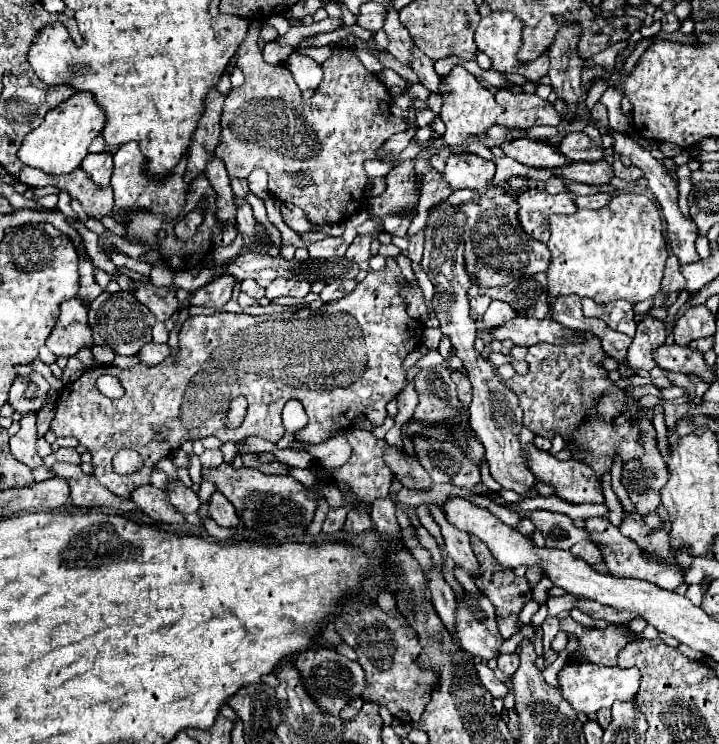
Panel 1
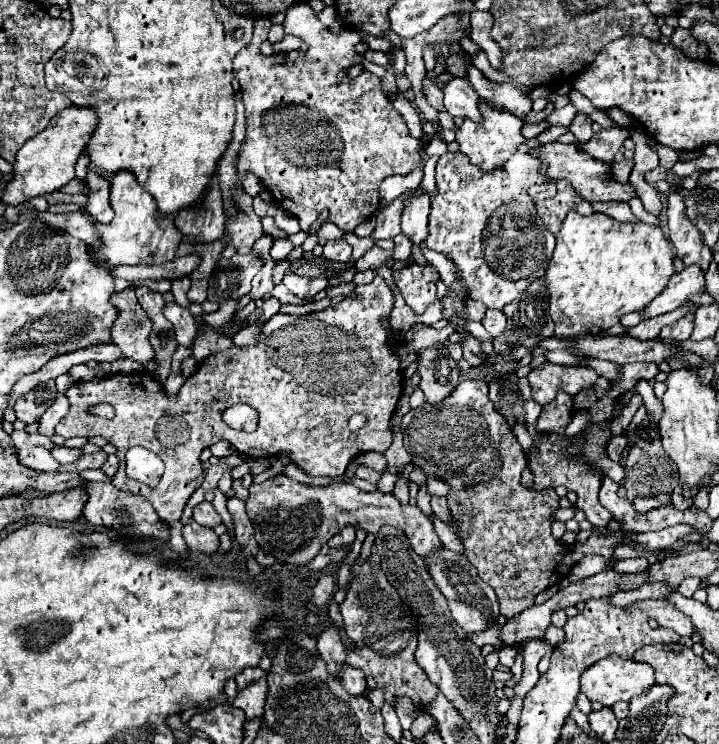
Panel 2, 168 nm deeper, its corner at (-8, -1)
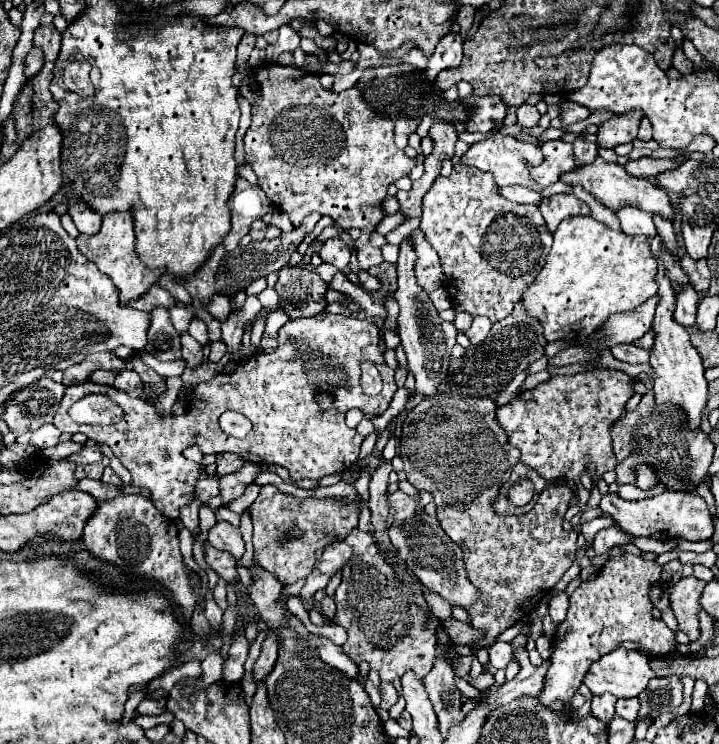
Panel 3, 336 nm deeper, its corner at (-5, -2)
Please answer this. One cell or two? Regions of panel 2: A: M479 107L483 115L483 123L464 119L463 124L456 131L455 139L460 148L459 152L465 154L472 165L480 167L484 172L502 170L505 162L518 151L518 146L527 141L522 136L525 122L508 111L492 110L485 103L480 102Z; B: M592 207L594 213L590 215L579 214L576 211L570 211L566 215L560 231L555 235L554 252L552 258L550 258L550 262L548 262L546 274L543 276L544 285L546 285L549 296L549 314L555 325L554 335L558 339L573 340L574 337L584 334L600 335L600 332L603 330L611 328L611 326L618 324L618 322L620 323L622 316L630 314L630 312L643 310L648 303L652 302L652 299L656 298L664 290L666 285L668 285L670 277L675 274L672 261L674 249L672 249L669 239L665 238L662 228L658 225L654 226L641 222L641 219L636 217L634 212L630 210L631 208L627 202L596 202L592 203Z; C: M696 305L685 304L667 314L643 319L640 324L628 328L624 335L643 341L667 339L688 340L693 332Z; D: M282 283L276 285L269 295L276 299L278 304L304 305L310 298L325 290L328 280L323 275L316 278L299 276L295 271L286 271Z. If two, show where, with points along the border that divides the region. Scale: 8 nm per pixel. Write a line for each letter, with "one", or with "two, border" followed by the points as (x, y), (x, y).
A: one
B: two, border (594, 213), (606, 213), (622, 222), (639, 221)
C: two, border (694, 313), (687, 312), (676, 321), (665, 325), (659, 332), (659, 338)
D: two, border (282, 282), (293, 294), (307, 299)

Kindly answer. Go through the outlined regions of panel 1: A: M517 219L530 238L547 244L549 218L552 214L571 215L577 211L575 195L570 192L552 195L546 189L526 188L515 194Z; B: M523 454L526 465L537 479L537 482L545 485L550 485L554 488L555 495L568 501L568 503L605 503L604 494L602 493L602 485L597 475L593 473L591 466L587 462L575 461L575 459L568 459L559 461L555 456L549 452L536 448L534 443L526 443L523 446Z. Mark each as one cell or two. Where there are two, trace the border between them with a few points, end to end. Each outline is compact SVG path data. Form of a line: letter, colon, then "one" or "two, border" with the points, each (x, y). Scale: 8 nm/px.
A: one
B: one

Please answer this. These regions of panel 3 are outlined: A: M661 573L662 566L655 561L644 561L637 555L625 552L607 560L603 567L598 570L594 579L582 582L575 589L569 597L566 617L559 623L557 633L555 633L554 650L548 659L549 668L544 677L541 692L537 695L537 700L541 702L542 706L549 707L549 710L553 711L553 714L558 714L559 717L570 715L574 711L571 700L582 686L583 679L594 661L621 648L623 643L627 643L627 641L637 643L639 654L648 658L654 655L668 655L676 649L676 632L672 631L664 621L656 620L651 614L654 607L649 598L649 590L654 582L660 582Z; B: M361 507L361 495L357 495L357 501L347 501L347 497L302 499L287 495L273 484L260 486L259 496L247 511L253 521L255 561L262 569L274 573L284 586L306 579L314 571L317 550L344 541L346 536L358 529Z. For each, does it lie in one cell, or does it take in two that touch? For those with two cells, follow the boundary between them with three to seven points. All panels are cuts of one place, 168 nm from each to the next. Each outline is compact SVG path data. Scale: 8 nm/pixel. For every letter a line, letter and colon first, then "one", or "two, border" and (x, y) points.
A: one
B: one

